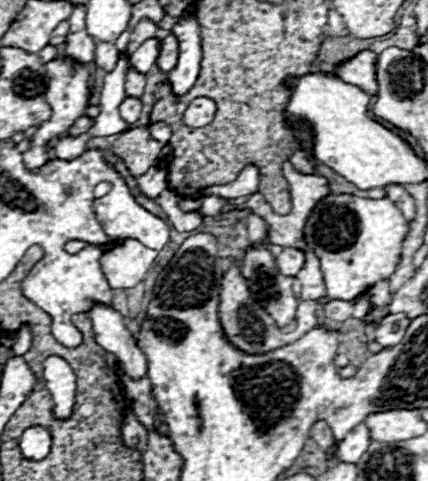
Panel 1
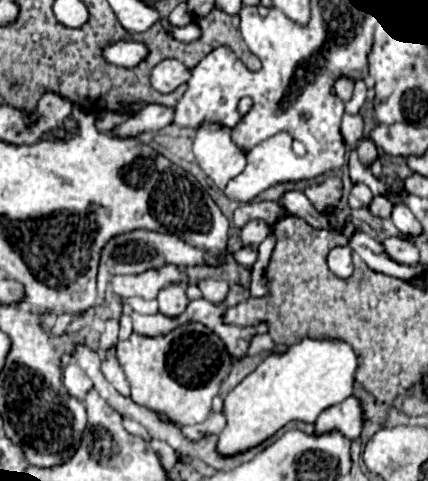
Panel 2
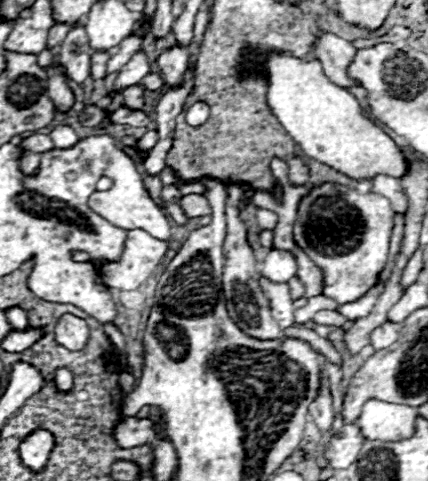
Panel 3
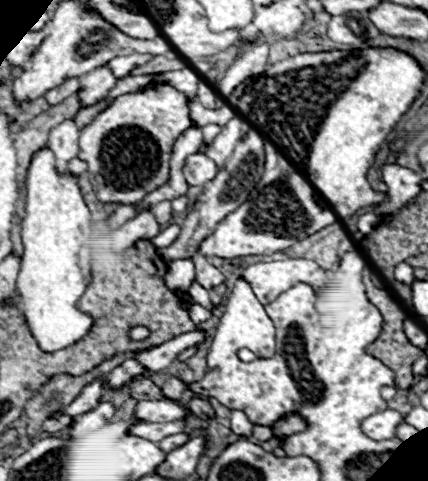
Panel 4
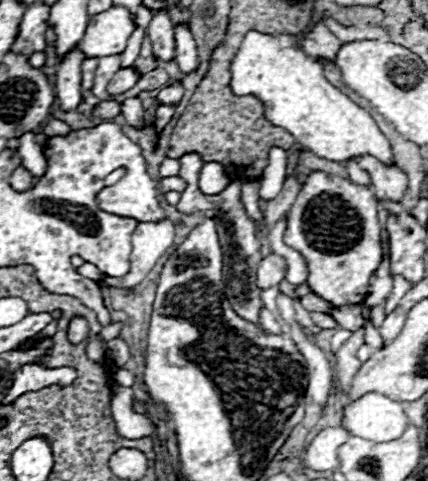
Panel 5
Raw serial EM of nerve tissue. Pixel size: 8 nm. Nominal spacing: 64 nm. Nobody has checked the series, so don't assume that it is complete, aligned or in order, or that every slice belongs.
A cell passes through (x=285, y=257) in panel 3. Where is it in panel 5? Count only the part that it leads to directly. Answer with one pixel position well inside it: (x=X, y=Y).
(x=272, y=271)

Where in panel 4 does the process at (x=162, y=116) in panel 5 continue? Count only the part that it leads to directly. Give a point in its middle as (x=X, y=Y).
(x=156, y=358)

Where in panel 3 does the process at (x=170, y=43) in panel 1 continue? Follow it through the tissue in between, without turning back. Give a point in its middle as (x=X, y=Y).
(x=174, y=64)

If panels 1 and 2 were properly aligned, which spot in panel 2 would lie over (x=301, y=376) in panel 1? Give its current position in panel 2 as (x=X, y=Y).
(x=59, y=285)

